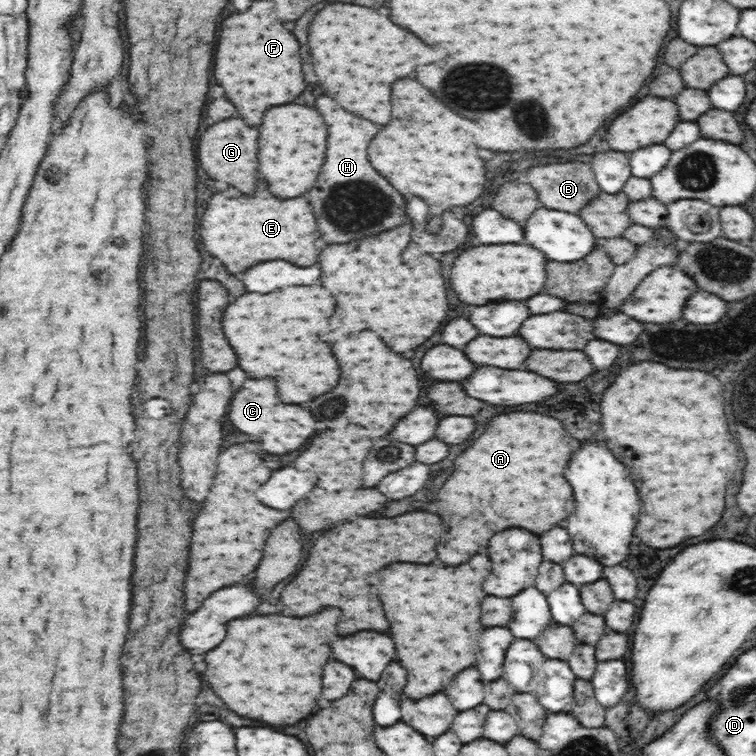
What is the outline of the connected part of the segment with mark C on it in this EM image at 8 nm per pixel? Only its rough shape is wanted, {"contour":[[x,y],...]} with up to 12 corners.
{"contour":[[272,378],[246,380],[228,418],[268,454],[302,448],[316,420],[278,402]]}

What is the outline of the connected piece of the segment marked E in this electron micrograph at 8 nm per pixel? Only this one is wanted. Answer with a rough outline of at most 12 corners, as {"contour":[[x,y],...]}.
{"contour":[[214,194],[204,248],[232,274],[258,260],[318,260],[300,196]]}

